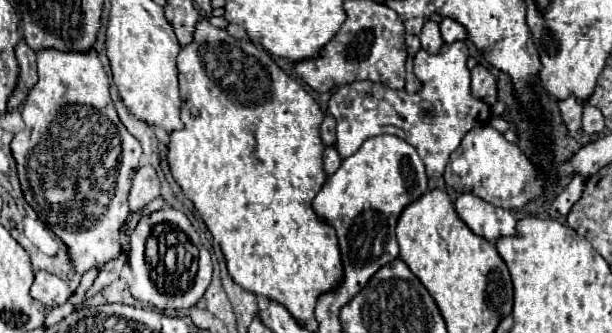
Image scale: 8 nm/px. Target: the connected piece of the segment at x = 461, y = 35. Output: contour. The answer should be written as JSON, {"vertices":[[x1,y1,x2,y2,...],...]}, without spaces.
{"vertices":[[448,17,440,23,440,31,442,31,442,39,446,43,454,43,454,41,460,41,460,39,466,39,468,37,466,29,458,21,448,19]]}

